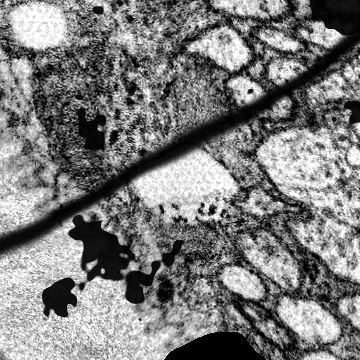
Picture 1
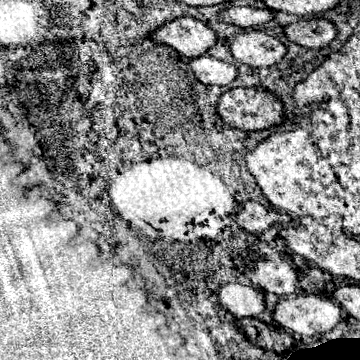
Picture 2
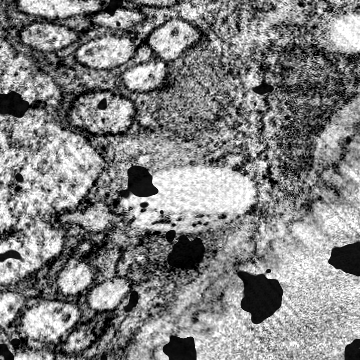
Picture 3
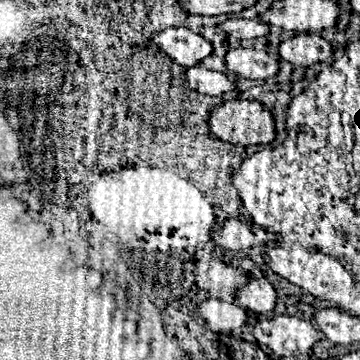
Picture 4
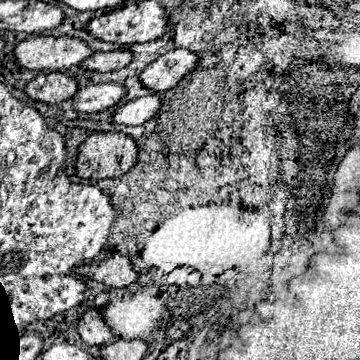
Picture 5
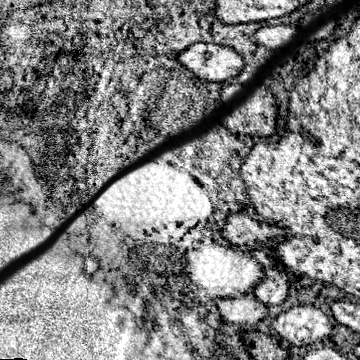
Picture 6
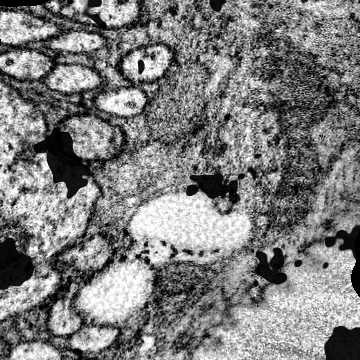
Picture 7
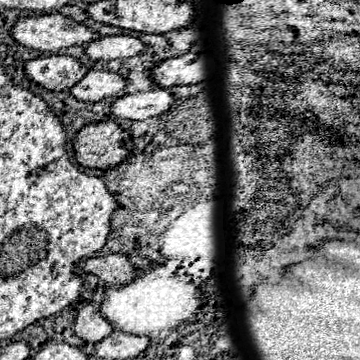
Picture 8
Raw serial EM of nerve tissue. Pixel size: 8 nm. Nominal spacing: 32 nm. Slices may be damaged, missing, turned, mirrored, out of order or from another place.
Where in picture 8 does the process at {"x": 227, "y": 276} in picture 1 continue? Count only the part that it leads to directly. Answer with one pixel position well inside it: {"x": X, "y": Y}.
{"x": 118, "y": 346}

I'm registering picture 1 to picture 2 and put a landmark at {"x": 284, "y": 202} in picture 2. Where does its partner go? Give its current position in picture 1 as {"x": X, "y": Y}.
{"x": 298, "y": 195}

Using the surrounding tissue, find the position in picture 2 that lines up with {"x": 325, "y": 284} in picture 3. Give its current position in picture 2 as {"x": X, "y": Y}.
{"x": 33, "y": 287}

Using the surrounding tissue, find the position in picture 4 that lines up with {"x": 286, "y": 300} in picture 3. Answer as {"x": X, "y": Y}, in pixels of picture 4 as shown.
{"x": 47, "y": 304}

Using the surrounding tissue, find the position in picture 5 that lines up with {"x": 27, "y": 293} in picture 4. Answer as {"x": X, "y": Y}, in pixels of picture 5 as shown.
{"x": 329, "y": 326}

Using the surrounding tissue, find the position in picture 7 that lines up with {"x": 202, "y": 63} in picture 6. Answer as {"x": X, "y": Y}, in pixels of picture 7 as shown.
{"x": 159, "y": 62}

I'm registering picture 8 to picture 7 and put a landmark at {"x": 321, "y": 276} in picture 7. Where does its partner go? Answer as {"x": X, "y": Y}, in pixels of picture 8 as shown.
{"x": 296, "y": 296}

